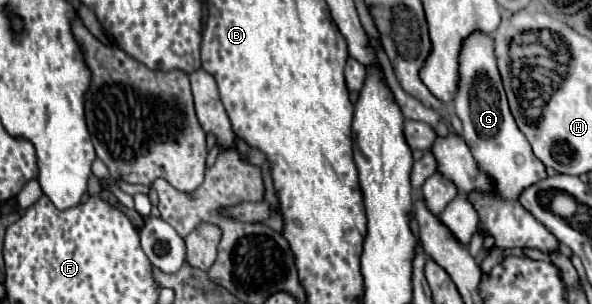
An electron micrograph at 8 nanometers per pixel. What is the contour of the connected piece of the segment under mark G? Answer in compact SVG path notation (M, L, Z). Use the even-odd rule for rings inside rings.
M473 33L461 51L459 57L459 89L453 99L455 113L463 123L463 139L469 145L477 169L491 179L491 187L487 191L469 191L467 199L475 207L479 215L479 233L483 237L493 237L495 245L489 249L487 255L481 257L479 267L485 275L491 275L491 269L505 261L505 251L515 247L529 247L539 249L543 253L559 251L559 239L549 233L549 229L539 223L521 203L521 193L547 179L545 165L533 155L529 141L517 129L513 115L507 105L505 89L501 85L501 77L493 57L493 41L483 33Z

